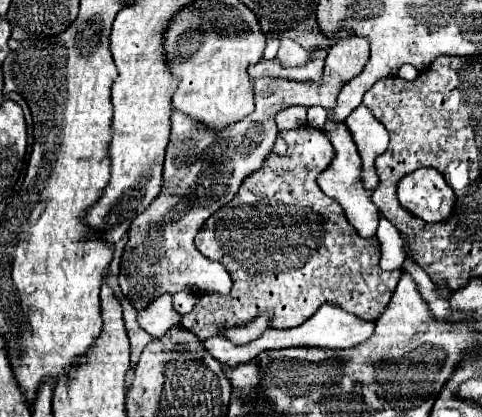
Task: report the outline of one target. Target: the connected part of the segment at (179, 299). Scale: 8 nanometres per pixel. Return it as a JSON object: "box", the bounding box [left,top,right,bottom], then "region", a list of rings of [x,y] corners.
{"box":[172,293,196,315],"region":[[[174,293],[172,295],[172,305],[174,305],[174,309],[180,313],[180,315],[184,315],[184,313],[190,313],[192,311],[192,307],[194,307],[194,303],[196,303],[196,297],[192,295],[192,293]]]}

